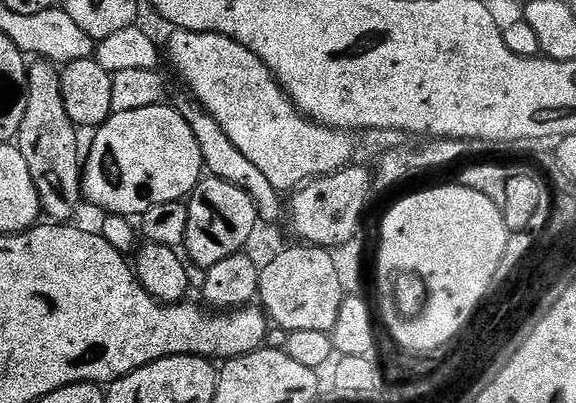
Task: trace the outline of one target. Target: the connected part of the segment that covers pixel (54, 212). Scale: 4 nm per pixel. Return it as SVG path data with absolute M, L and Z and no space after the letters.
M36 60L28 67L28 95L26 116L22 116L22 128L18 145L26 164L30 164L30 176L34 176L34 188L38 188L40 204L45 215L64 224L82 202L82 150L76 147L77 127L66 116L62 104L62 88L57 67L51 62Z

